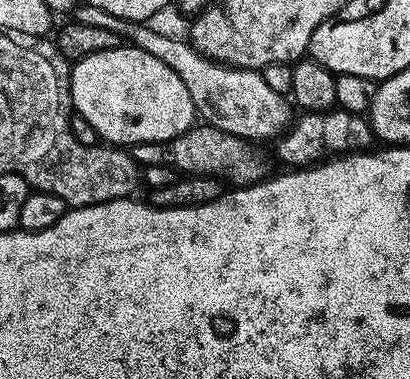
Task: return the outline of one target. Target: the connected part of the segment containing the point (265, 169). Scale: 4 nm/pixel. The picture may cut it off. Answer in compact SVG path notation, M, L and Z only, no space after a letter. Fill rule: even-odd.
M197 125L189 133L181 134L173 142L145 142L129 147L128 153L139 167L172 164L173 169L185 175L209 174L219 176L227 183L239 186L253 186L261 182L271 173L270 162L261 150L257 141L232 136L228 132L218 130L214 126ZM182 170L182 171L181 171ZM270 170L270 171L269 171ZM230 181L230 182L229 182Z

